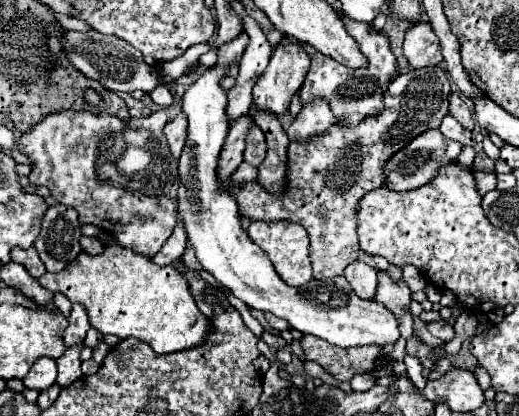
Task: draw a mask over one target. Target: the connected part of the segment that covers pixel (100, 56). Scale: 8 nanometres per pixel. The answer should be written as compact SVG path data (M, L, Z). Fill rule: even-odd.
M68 30L64 34L62 48L70 52L70 62L82 70L82 74L102 82L106 88L114 92L152 92L158 86L158 72L154 66L146 64L142 52L120 40L118 36L106 36L100 32L74 32Z

